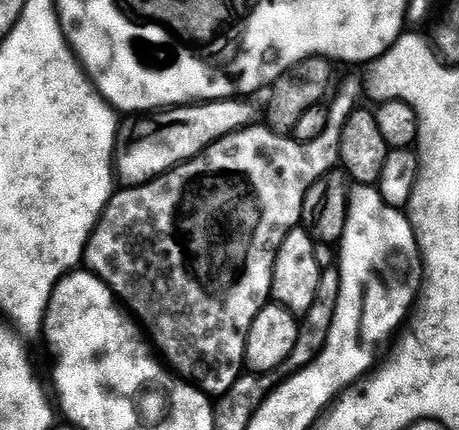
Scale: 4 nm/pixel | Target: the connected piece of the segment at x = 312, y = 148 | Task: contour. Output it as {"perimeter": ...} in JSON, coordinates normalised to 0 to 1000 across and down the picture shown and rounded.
{"perimeter":[[[767,177],[743,191],[741,216],[719,240],[719,284],[702,302],[702,321],[651,335],[584,293],[529,298],[325,428],[246,444],[242,470],[218,500],[183,577],[190,630],[233,660],[255,700],[303,747],[364,853],[455,923],[488,921],[534,863],[536,786],[553,740],[562,740],[593,686],[601,586],[623,544],[656,519],[658,479],[675,433],[741,381],[745,307],[795,223],[795,188]]]}

